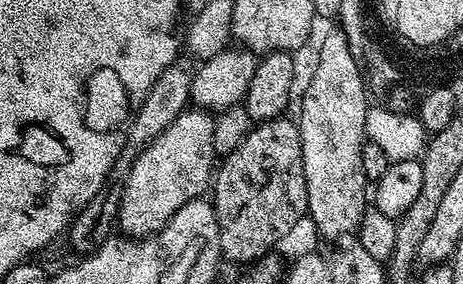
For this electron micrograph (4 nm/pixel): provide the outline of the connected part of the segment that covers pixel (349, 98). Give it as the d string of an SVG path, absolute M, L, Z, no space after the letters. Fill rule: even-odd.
M336 30L329 33L319 48L319 65L307 80L297 123L305 166L307 216L325 239L334 242L350 237L347 235L358 229L363 213L369 207L369 182L365 170L361 170L369 107L367 98L369 89L365 72L346 32Z

